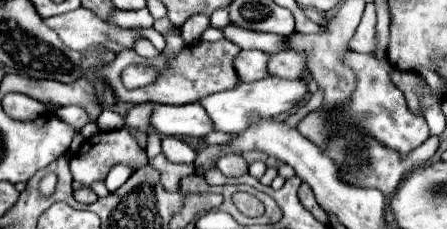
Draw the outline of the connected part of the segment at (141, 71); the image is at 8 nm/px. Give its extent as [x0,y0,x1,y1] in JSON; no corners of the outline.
[123,66,157,88]

